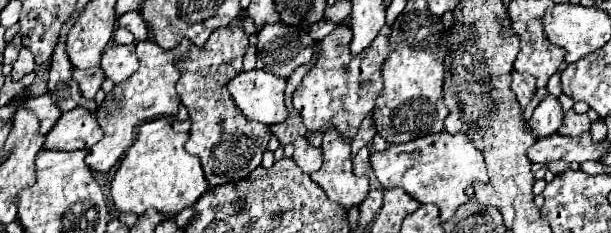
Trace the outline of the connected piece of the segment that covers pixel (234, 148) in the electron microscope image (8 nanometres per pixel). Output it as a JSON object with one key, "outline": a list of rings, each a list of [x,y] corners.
{"outline":[[[224,26],[212,32],[208,42],[198,48],[190,46],[188,60],[180,62],[180,80],[176,92],[190,114],[190,138],[186,150],[202,160],[202,168],[210,186],[236,182],[246,178],[262,164],[262,156],[268,150],[268,140],[272,136],[270,126],[248,120],[240,108],[236,108],[230,92],[228,80],[242,72],[242,60],[248,48],[248,34],[242,26]]]}

